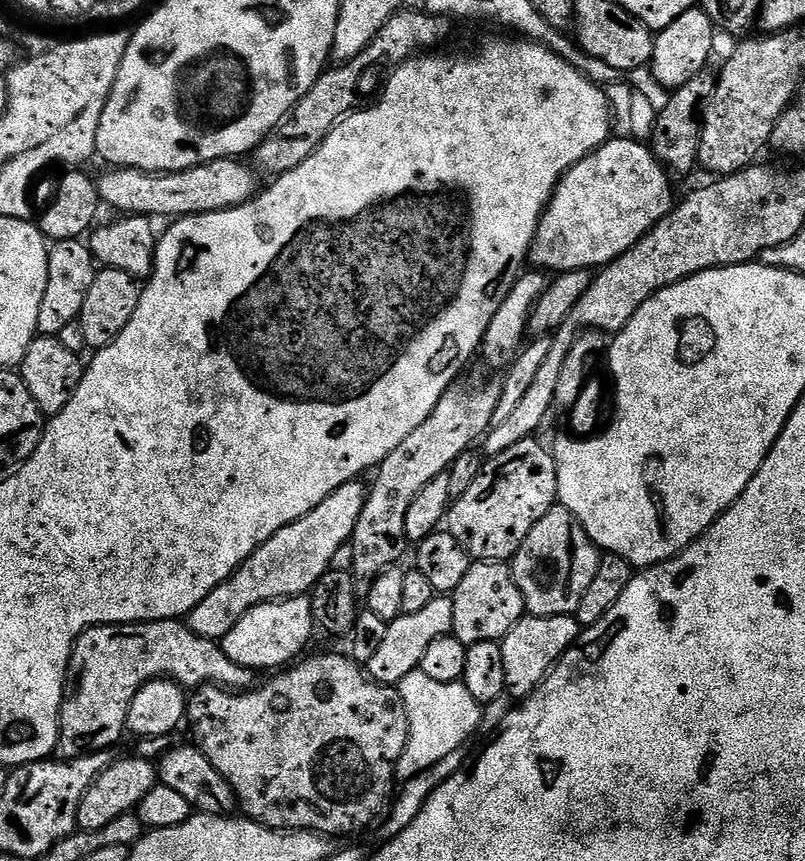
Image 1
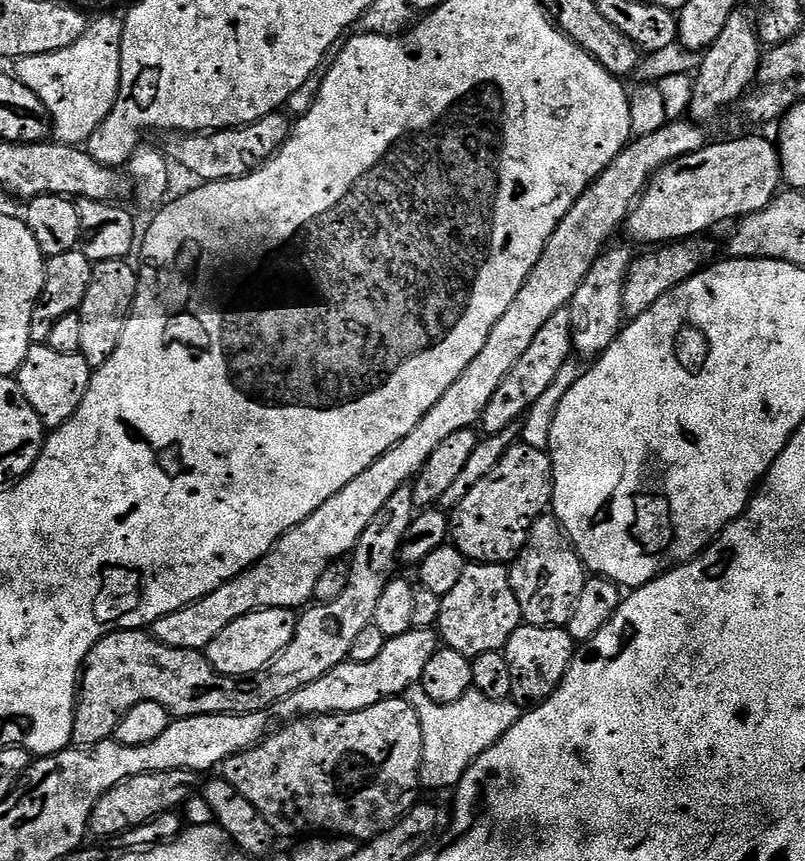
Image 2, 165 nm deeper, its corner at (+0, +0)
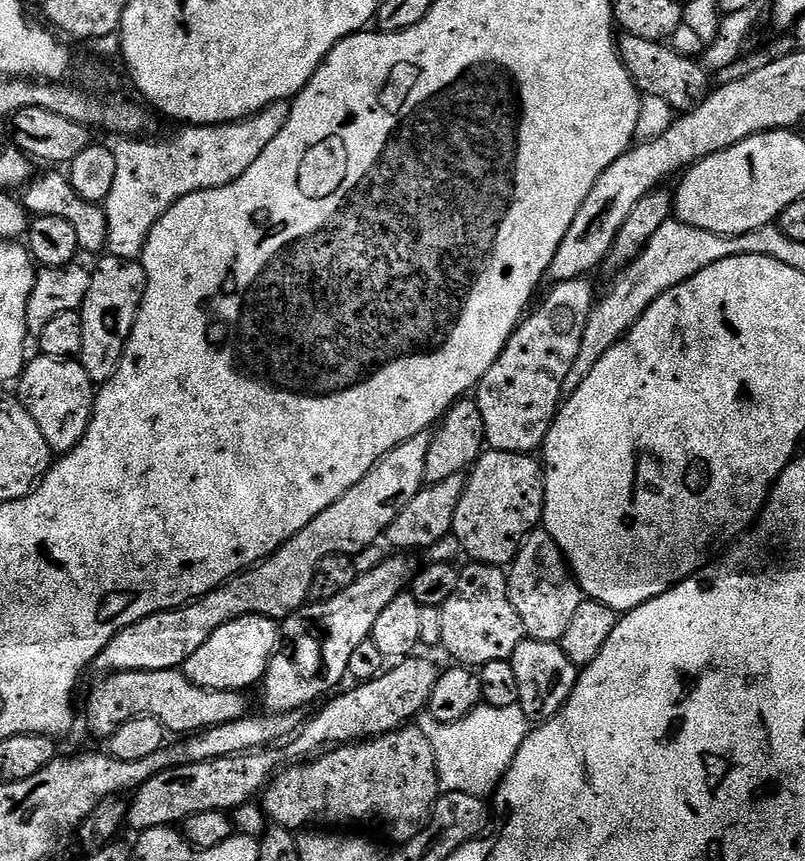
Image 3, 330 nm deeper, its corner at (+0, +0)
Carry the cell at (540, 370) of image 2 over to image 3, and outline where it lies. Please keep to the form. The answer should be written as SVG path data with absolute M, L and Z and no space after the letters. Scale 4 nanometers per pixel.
M581 278L552 284L544 296L544 301L540 305L537 303L521 319L516 331L506 342L502 354L498 354L494 366L486 370L486 374L476 385L474 399L478 410L482 410L484 439L491 451L532 454L543 449L544 439L548 436L550 426L556 421L556 414L562 403L562 382L566 382L566 374L570 374L574 358L578 358L578 346L582 346L586 322L598 300L598 292L592 289L590 281L591 279Z

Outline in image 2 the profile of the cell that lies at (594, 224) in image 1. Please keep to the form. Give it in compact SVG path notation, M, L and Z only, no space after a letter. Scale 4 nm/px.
M748 136L745 140L711 144L670 162L648 181L648 187L626 221L630 239L648 244L644 246L667 246L690 240L723 220L736 222L761 212L781 191L780 158L771 139Z

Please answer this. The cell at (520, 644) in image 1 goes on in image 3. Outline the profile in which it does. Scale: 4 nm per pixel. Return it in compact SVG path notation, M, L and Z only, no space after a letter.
M525 638L518 642L518 650L514 650L511 662L514 674L518 677L519 706L527 714L529 721L543 722L557 715L574 690L578 675L576 664L566 658L559 643Z

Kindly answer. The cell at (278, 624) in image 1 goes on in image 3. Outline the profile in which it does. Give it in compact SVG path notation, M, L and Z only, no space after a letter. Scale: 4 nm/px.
M243 616L223 624L206 642L202 642L200 649L190 654L190 658L182 666L184 675L203 688L214 690L248 690L251 684L259 685L263 681L270 658L276 652L280 643L280 624L268 616Z

